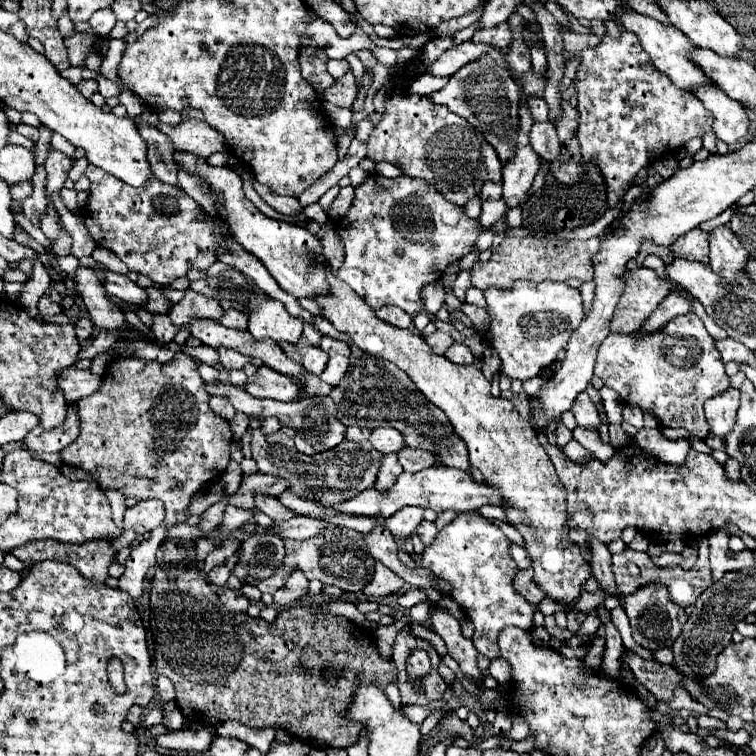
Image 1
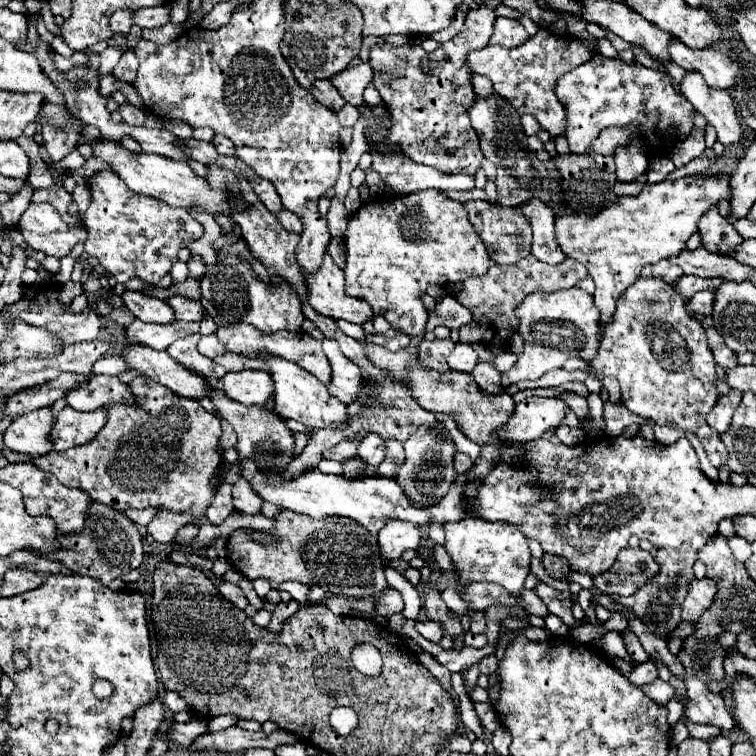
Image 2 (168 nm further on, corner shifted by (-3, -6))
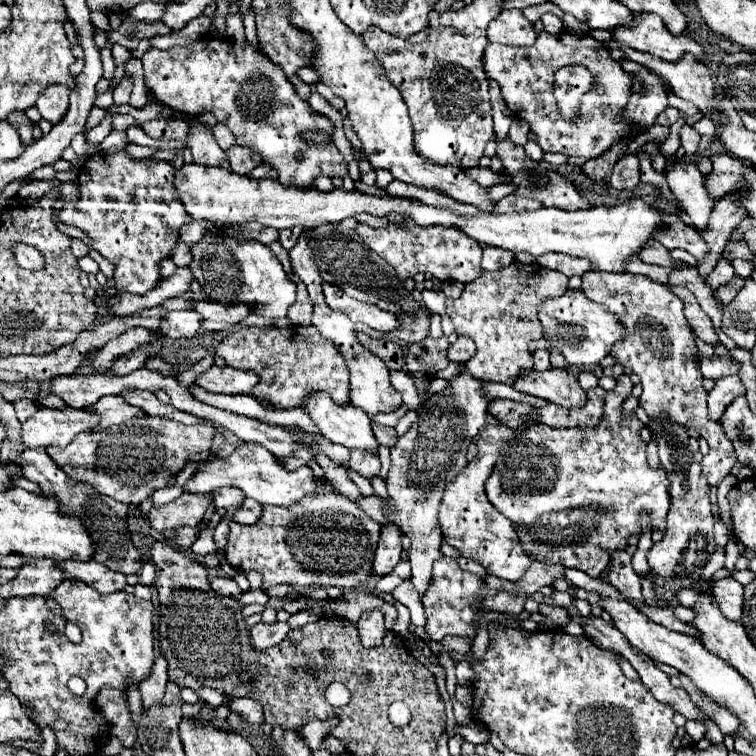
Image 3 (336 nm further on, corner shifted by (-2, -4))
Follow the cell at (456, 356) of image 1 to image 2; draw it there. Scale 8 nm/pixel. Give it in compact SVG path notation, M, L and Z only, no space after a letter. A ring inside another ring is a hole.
M456 343L454 351L450 353L448 357L448 365L450 369L456 369L456 371L466 371L466 373L472 373L474 367L478 363L478 355L476 351L466 345L466 343Z

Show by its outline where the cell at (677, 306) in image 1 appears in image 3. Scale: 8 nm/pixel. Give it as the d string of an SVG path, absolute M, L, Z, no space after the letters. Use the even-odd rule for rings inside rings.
M733 277L727 285L721 285L717 291L715 291L715 297L719 297L719 301L723 301L723 305L727 305L729 301L735 299L735 295L741 291L745 279L743 277Z

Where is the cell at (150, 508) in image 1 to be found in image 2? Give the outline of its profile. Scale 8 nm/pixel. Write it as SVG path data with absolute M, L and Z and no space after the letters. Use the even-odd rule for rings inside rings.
M158 511L152 521L146 525L148 533L154 537L154 541L158 543L172 543L176 531L184 525L190 523L192 519L188 519L188 515L180 515L180 513L172 513L172 511Z

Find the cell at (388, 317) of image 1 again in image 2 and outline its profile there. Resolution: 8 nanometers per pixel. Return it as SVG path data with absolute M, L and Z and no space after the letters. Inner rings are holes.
M390 327L390 331L386 333L374 333L374 335L368 335L366 339L370 339L372 343L378 343L378 345L384 345L388 347L390 351L398 351L402 347L408 347L410 343L410 337L404 333L404 331L398 331L394 327Z

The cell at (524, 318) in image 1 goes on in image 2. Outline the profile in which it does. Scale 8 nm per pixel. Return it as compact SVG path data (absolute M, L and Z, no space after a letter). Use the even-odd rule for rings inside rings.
M578 287L554 291L554 293L530 293L516 307L518 327L516 333L524 339L524 349L518 353L516 365L502 373L502 385L508 387L512 383L540 379L550 369L558 369L564 365L568 357L594 359L598 351L596 343L596 321L600 319L600 311L592 303L592 295Z

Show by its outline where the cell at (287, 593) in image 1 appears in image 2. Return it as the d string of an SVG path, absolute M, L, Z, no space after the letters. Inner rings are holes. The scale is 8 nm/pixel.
M288 601L288 603L278 603L276 607L274 607L274 613L272 613L272 621L270 621L270 625L268 625L268 629L270 631L278 631L280 627L282 627L282 623L290 617L290 615L294 615L296 611L300 609L300 603L298 601Z

